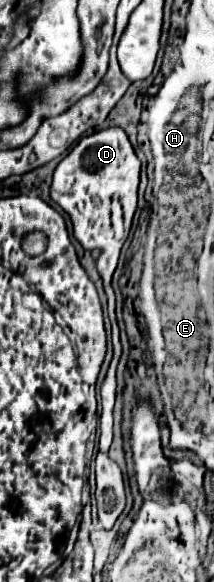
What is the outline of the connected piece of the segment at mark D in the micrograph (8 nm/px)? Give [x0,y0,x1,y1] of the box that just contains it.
[50,127,140,311]

